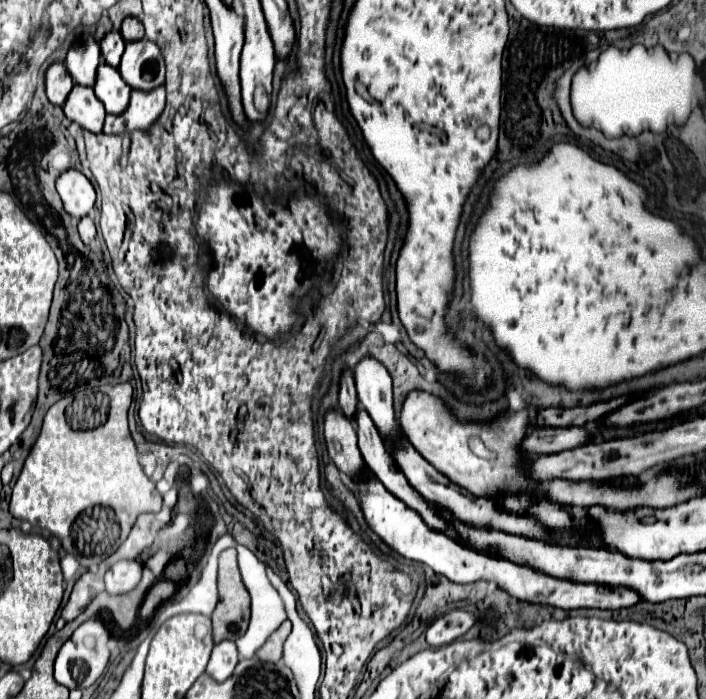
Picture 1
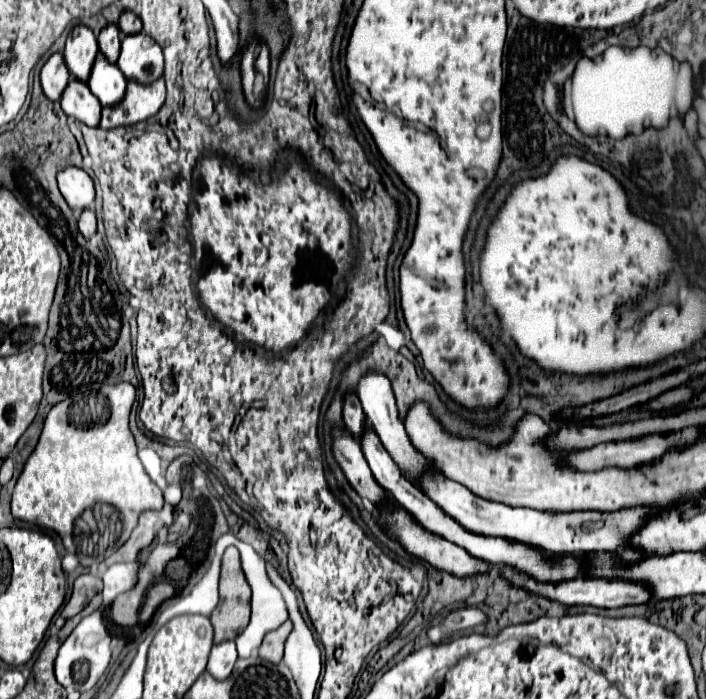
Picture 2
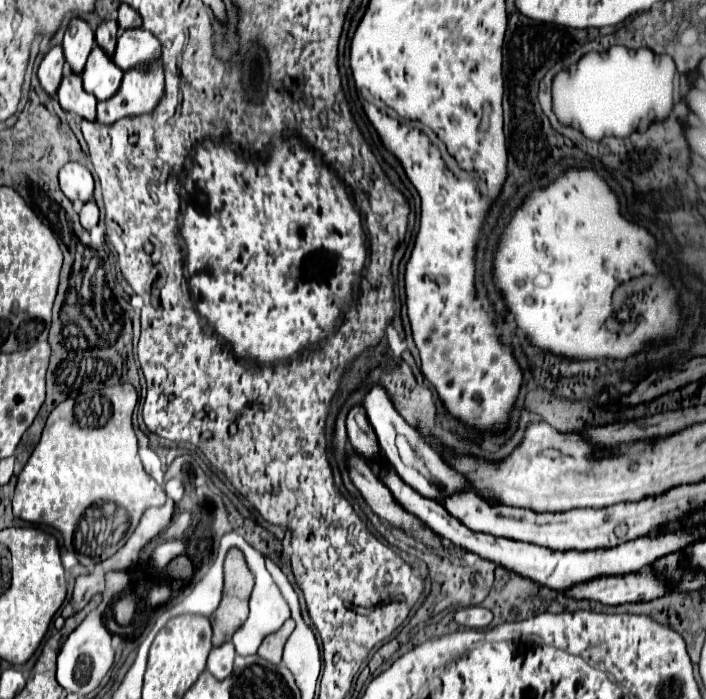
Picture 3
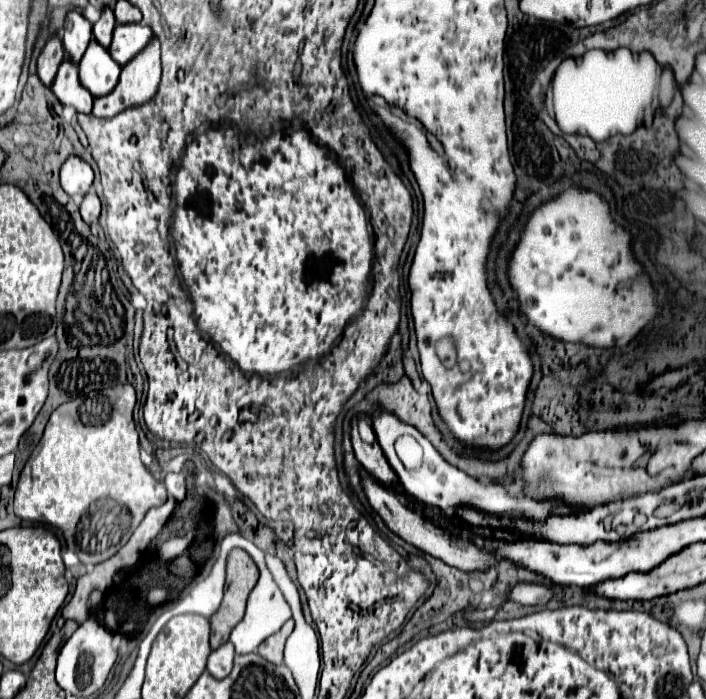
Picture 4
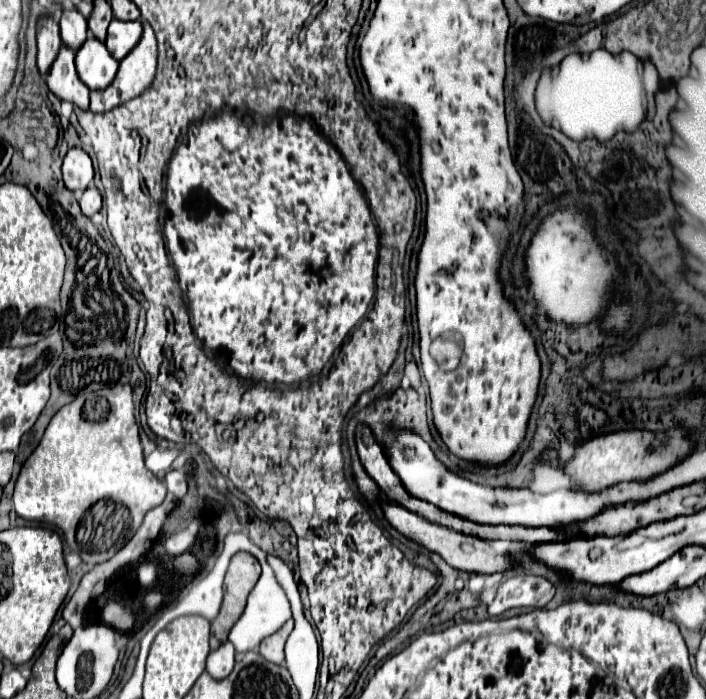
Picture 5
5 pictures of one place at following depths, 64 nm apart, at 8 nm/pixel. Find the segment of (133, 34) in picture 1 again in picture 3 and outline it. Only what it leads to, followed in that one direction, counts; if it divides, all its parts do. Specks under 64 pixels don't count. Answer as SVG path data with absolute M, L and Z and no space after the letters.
M122 4L120 10L118 10L118 26L122 30L140 28L142 26L142 18L140 18L140 14L134 8L130 8L128 4Z

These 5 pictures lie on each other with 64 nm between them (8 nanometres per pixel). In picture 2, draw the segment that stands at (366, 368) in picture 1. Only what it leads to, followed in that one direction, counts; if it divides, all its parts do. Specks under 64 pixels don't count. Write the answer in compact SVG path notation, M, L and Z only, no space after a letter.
M366 372L366 374L362 374L362 378L358 380L358 398L362 402L362 408L364 408L364 414L366 414L368 422L370 422L370 426L376 430L376 434L378 434L380 442L384 444L384 448L394 458L394 462L400 466L404 476L414 482L424 472L424 468L428 468L432 464L412 446L412 442L410 442L410 438L408 438L406 430L404 430L402 418L398 416L392 386L388 384L388 378L382 372Z

